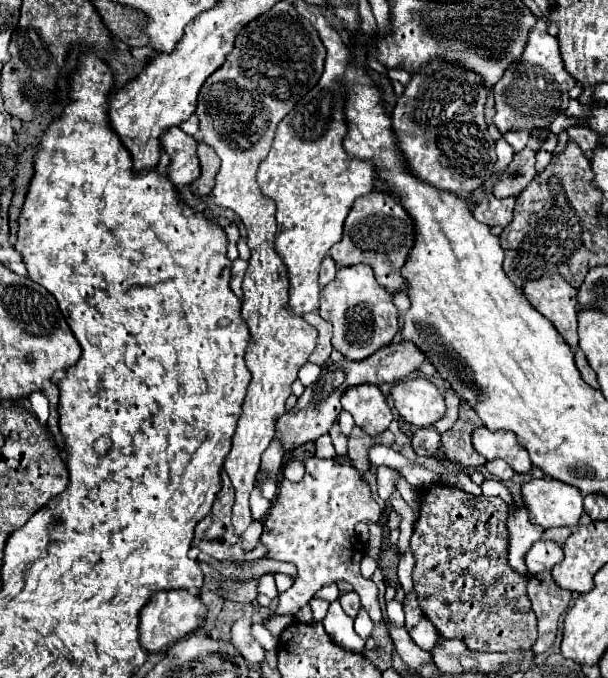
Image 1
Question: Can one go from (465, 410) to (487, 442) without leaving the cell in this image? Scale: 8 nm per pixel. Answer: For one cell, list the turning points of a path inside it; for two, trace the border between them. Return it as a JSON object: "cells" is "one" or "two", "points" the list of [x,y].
{"cells":"two","points":[[484,426],[474,430],[472,444],[476,452],[479,452],[480,456],[486,459],[486,462]]}

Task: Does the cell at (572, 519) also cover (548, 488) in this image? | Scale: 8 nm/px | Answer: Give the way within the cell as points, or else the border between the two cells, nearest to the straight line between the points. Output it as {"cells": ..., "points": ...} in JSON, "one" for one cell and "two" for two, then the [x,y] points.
{"cells":"one","points":[[561,502]]}

